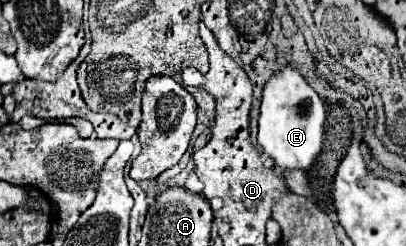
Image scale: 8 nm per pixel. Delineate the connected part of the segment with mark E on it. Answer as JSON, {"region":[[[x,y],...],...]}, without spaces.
{"region":[[[286,64],[282,70],[274,72],[268,78],[262,90],[258,144],[270,158],[276,160],[274,168],[278,168],[280,172],[290,168],[308,170],[322,150],[324,122],[326,122],[324,102],[314,92],[314,88],[304,80],[300,70],[290,68],[290,64]]]}

